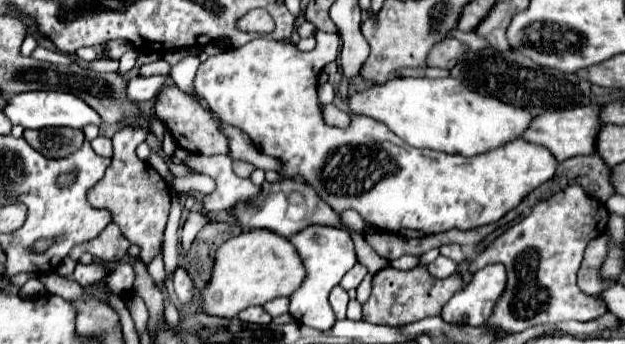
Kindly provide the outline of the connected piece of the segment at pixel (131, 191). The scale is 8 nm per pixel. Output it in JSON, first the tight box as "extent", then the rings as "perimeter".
{"extent":[88,128,170,264],"perimeter":[[[122,128],[114,134],[112,146],[112,164],[108,166],[104,178],[94,186],[94,190],[88,192],[90,204],[98,208],[108,208],[112,212],[112,220],[120,226],[122,234],[136,246],[140,246],[140,252],[144,256],[144,262],[150,264],[162,246],[162,234],[168,220],[170,210],[170,192],[160,174],[148,164],[142,162],[136,156],[136,146],[146,140],[146,132],[142,128]]]}

